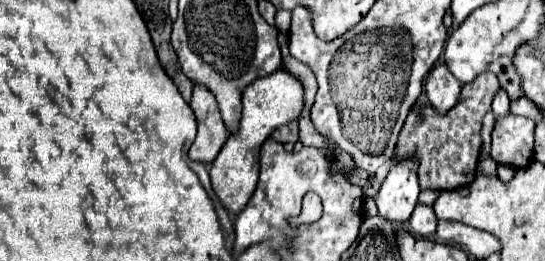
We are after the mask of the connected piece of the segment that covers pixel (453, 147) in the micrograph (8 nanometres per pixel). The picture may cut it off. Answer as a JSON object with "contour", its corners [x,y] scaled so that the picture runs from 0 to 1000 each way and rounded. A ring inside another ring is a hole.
{"contour":[[[899,276],[881,284],[877,307],[848,330],[844,383],[818,437],[804,437],[789,398],[760,406],[734,498],[723,567],[723,613],[745,590],[767,590],[767,690],[771,728],[840,728],[873,682],[877,605],[884,582],[884,452],[903,421],[903,375],[917,337],[914,299]]]}

